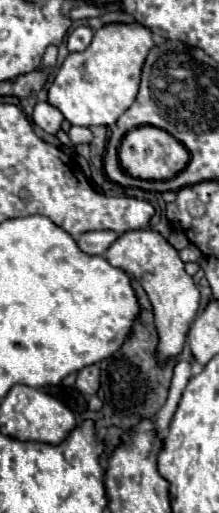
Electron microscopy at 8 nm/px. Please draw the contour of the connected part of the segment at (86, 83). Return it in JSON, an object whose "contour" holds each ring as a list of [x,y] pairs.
{"contour":[[[106,25],[98,29],[86,51],[70,53],[64,59],[48,89],[46,101],[56,107],[70,125],[114,125],[138,95],[140,71],[152,45],[152,33],[142,25]]]}

